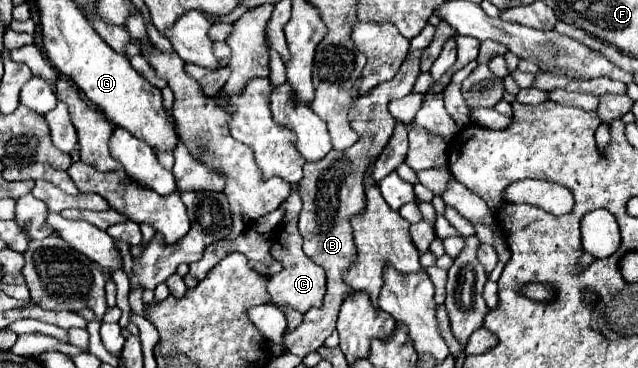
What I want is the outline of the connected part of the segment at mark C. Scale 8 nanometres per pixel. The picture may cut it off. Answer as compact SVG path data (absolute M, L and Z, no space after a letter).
M291 191L289 197L281 203L281 207L285 209L283 221L279 225L277 231L281 231L277 235L277 239L273 237L273 245L271 245L271 255L283 265L281 273L269 277L269 293L271 299L277 305L289 305L293 309L304 314L311 307L319 307L323 303L323 295L325 295L325 271L315 265L301 249L303 239L297 231L297 221L299 221L299 211L301 211L301 197L297 191Z

